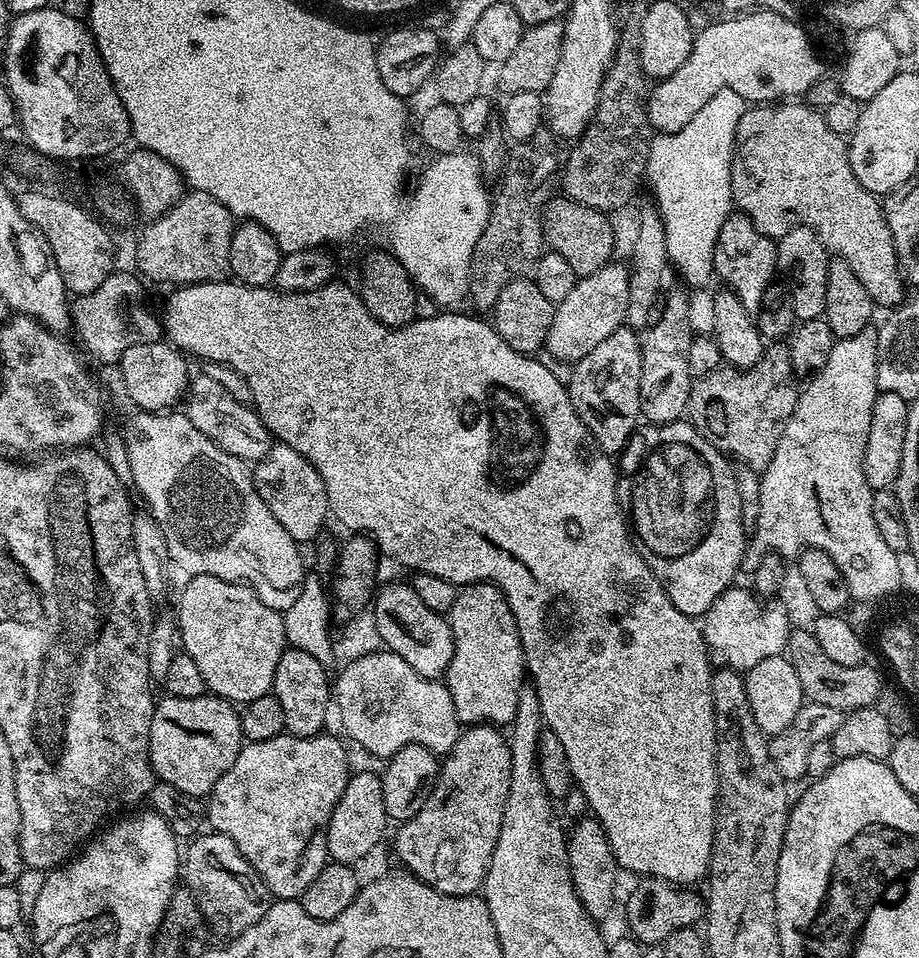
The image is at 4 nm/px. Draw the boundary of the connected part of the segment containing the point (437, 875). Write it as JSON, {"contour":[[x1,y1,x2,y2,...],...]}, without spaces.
{"contour":[[491,724,465,727,451,752,443,757,436,785,430,790,422,810,397,827,400,829,396,832,396,856,404,863,401,865,439,892,451,896,479,893,498,842,498,830,506,810,506,794,510,794,510,750,505,733]]}

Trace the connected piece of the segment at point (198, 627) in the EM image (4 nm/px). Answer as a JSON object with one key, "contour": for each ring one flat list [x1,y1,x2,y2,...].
{"contour":[[193,576,187,582,189,584,180,592,178,640,182,648,184,644,186,655,194,658,194,666,202,670,205,689,240,706,259,696,269,695,278,658,282,658,286,647,283,615,266,606,266,602,256,597,247,584,237,584,234,580,223,580,217,576]]}

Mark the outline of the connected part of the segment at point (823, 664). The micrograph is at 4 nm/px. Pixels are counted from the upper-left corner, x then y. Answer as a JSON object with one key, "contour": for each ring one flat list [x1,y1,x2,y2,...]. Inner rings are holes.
{"contour":[[807,627,789,631,788,661,794,666,794,674,798,674,798,682,802,685,805,701,822,702,826,706,834,706,834,710,845,714,859,708,870,708,877,703,880,696,880,676,868,662,858,666,841,666,833,662,818,646,818,638]]}

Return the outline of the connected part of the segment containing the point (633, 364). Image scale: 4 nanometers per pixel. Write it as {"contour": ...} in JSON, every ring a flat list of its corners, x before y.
{"contour":[[627,326,614,330,614,334,610,334,610,338,605,338,600,345,594,346,586,358,576,361,571,369,572,377,567,377,566,380,568,397,572,400,578,418,582,418,596,447,605,454,623,452,641,419,640,342,641,337]]}

